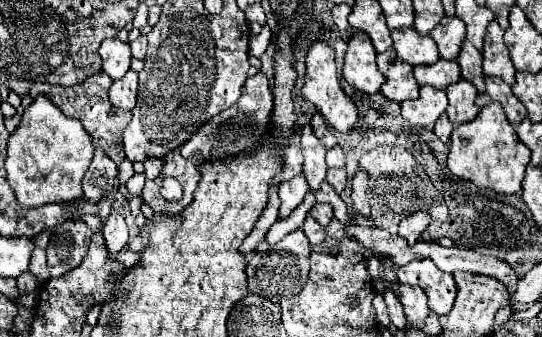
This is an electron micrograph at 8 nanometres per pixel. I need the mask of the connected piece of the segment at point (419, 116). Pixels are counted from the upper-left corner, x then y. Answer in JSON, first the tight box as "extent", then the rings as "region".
{"extent":[407,87,447,127],"region":[[[421,87],[419,99],[407,101],[407,121],[411,125],[433,127],[439,115],[447,109],[447,95],[443,89]]]}

